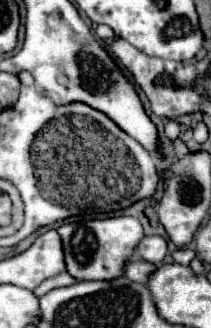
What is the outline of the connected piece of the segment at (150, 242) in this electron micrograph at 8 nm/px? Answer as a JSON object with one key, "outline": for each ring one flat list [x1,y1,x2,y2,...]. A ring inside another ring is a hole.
{"outline":[[160,235,144,237,144,239,138,243,138,253,140,253,140,257,142,257,144,261,148,261,148,263,154,263,154,265,158,265,158,263,164,261,166,251,168,251,166,239,160,237]]}

